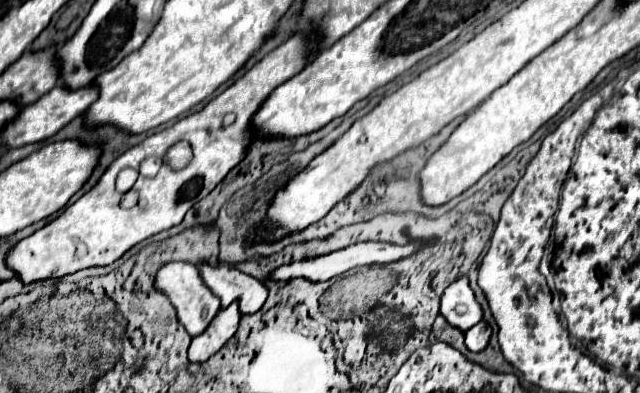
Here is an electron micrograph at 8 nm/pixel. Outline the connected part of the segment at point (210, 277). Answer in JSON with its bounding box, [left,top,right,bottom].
[200,264,268,314]

